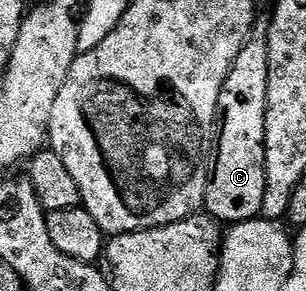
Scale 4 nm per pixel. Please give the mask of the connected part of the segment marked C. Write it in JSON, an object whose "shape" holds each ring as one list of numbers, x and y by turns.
{"shape":[[255,24,246,46,240,55,236,55,236,63,232,63,232,71,228,71,220,91,220,132,216,137,216,160,206,186,204,206,205,212,219,223,253,221,262,211,266,190,267,32,265,24]]}

